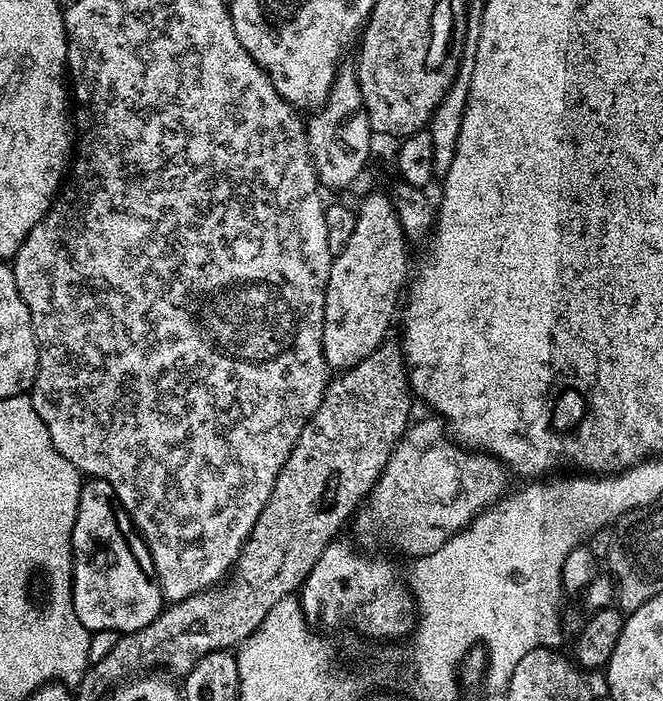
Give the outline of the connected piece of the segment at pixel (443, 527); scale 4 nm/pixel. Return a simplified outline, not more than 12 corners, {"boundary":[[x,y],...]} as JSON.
{"boundary":[[443,420],[411,425],[366,497],[368,528],[434,554],[509,491]]}

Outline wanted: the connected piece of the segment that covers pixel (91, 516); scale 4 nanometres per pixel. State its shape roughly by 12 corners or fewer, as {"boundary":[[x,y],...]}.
{"boundary":[[110,482],[81,483],[74,614],[142,630],[165,607],[144,539]]}

